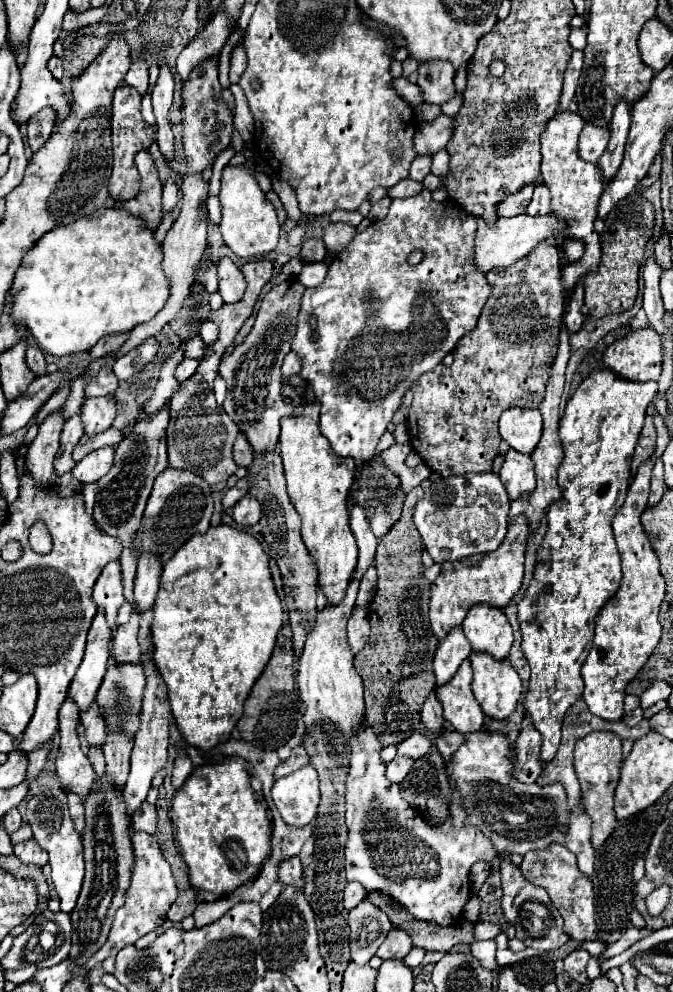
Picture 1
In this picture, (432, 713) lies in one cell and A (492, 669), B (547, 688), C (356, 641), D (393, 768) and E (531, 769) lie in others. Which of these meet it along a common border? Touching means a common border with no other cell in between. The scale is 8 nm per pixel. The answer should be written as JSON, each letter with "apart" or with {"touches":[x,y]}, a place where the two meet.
{"A":"apart","B":"apart","C":"apart","D":"apart","E":"apart"}

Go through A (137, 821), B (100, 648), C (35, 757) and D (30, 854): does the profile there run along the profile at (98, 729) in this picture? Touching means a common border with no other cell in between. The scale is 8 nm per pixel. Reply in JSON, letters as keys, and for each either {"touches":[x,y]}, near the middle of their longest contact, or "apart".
{"A":"apart","B":{"touches":[88,706]},"C":"apart","D":"apart"}

